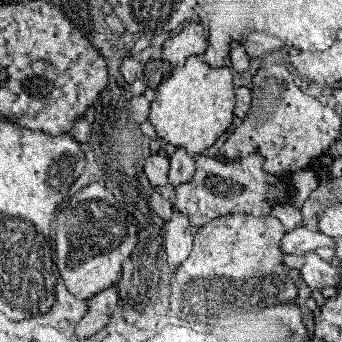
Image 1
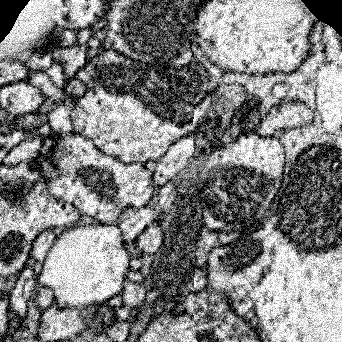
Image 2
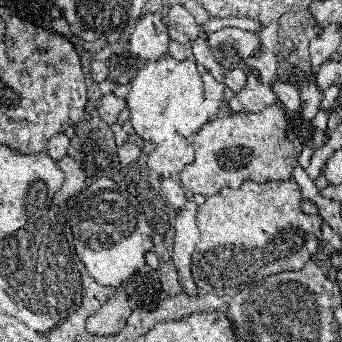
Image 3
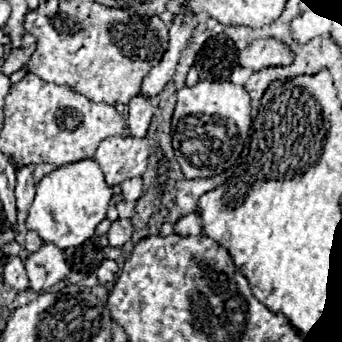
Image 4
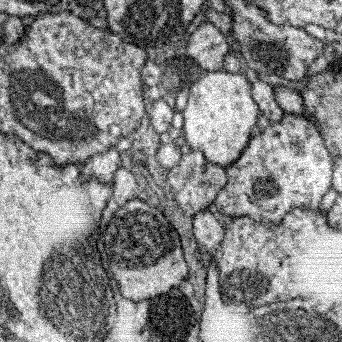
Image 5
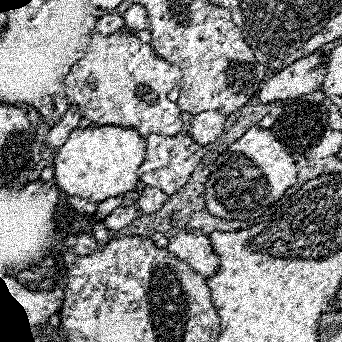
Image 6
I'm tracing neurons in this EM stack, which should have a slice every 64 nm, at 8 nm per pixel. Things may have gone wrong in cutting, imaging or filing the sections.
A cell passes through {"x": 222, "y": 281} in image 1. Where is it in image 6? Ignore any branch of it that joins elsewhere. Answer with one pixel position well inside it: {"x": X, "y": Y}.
{"x": 220, "y": 70}

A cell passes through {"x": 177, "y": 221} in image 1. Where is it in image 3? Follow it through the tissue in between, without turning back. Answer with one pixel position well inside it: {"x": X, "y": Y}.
{"x": 186, "y": 240}

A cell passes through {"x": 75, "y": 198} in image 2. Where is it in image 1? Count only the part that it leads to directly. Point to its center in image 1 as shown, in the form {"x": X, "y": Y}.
{"x": 222, "y": 188}

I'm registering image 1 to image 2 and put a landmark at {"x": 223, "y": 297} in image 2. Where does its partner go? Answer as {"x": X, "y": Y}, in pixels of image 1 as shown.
{"x": 49, "y": 138}

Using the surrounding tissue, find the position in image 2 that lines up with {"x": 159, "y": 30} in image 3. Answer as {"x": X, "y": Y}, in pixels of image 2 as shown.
{"x": 47, "y": 321}

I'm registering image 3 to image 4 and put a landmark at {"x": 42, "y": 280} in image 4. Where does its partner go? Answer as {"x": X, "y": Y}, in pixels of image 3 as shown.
{"x": 147, "y": 27}

